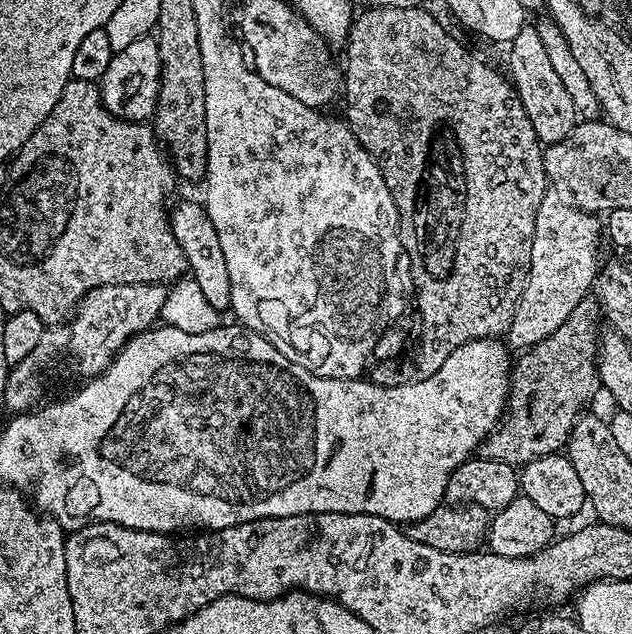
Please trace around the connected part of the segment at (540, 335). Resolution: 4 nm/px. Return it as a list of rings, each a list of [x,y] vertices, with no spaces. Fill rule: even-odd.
[[[544,200],[539,205],[538,230],[533,235],[533,256],[525,288],[505,335],[506,345],[511,348],[516,346],[519,352],[556,332],[573,308],[592,293],[595,275],[601,265],[598,250],[599,238],[601,242],[600,219],[594,213],[579,210],[566,201],[551,201]]]

